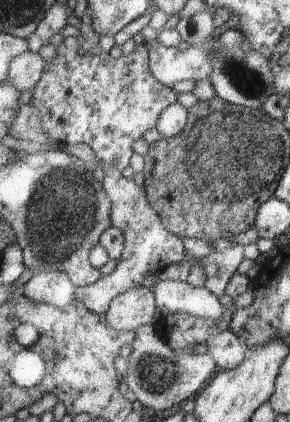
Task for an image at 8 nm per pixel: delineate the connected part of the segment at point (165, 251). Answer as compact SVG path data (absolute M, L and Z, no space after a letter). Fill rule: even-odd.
M116 167L110 168L104 178L106 192L110 192L113 202L111 217L113 226L118 227L126 237L125 251L118 261L117 269L112 274L104 275L98 282L85 287L76 287L76 299L81 300L92 312L99 315L109 311L109 304L122 293L133 288L142 287L142 279L146 274L155 275L170 264L182 262L186 256L186 248L182 238L171 233L161 221L161 216L153 209L149 203L147 188L143 184L136 184L121 170Z

